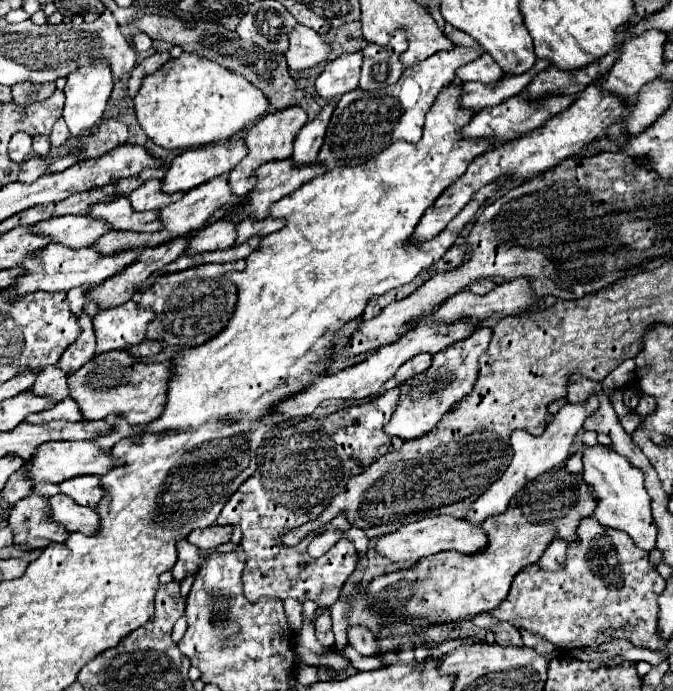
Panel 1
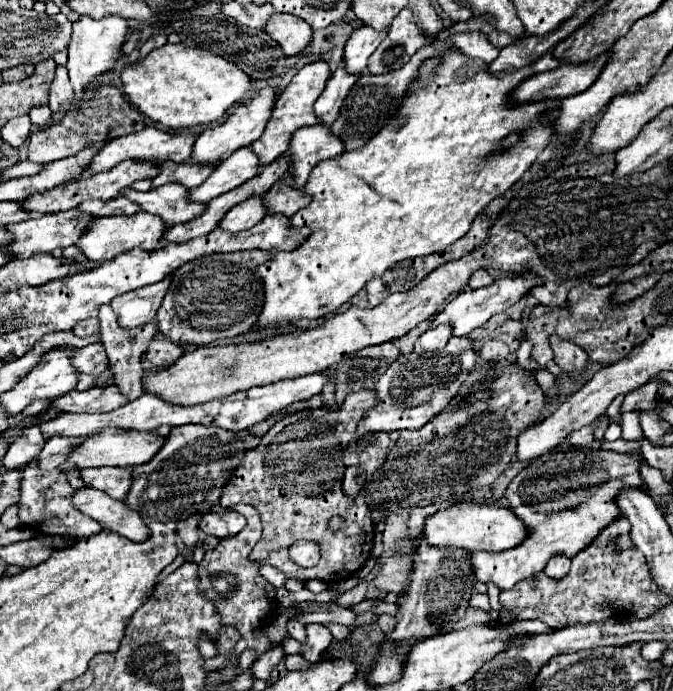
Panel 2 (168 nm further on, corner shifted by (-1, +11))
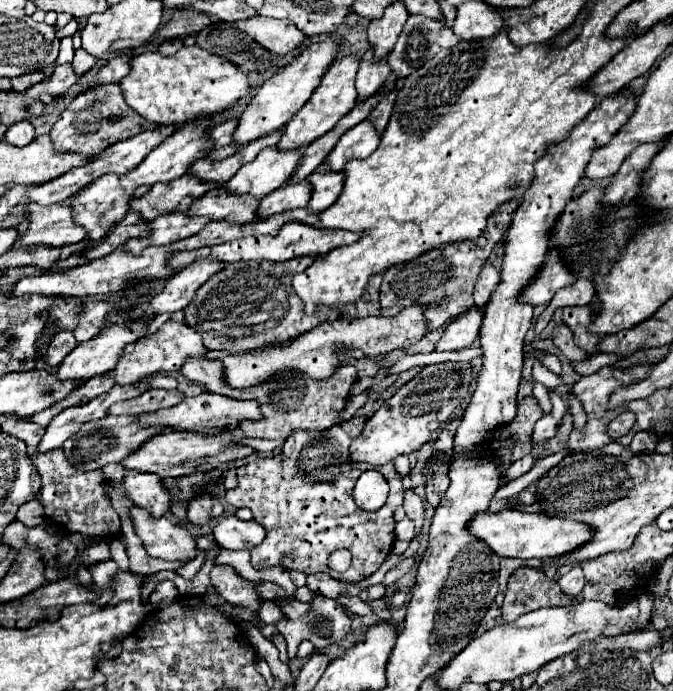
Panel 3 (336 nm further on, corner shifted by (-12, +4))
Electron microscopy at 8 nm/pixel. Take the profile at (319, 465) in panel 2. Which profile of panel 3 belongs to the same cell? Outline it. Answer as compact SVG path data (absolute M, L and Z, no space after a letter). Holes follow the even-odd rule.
M256 458L248 462L246 466L238 468L238 486L234 490L226 492L226 502L234 508L250 508L254 514L254 520L266 528L266 538L262 544L252 548L252 566L256 570L264 568L284 568L284 570L298 570L304 574L316 574L316 572L326 572L338 580L346 582L358 582L370 574L374 574L380 564L386 560L386 556L392 550L394 542L394 510L402 506L402 478L394 468L394 462L384 464L378 472L388 480L390 484L390 494L386 504L376 510L376 512L364 512L358 510L358 506L352 500L352 488L358 480L358 476L366 470L368 464L364 462L342 462L342 464L330 464L324 468L308 470L308 472L296 472L294 476L286 478L286 468L280 466L280 458ZM338 548L348 548L352 552L352 566L344 574L336 574L328 568L328 556L338 550Z

